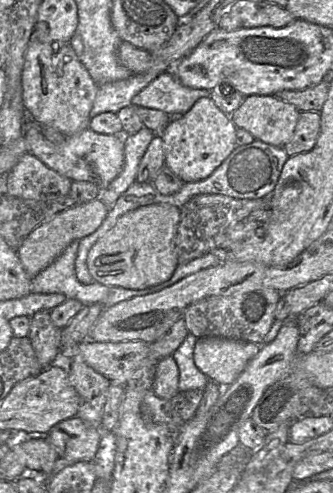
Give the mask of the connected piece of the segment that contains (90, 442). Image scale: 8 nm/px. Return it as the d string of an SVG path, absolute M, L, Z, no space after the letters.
M73 417L61 421L47 434L47 441L55 448L59 460L56 473L76 462L93 462L102 437L101 428Z

